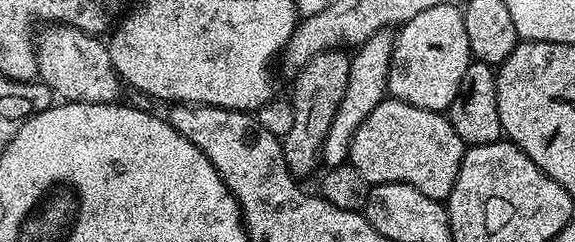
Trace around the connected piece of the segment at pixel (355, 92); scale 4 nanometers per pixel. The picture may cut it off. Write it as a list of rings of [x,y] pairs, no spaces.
[[[381,29],[353,50],[348,67],[348,87],[344,87],[344,99],[340,99],[340,107],[332,119],[332,127],[328,127],[328,135],[324,135],[320,161],[326,169],[334,169],[337,165],[349,162],[350,144],[356,131],[360,131],[360,123],[364,123],[364,119],[368,119],[368,115],[376,111],[380,102],[387,100],[394,39],[395,34],[390,29]]]

